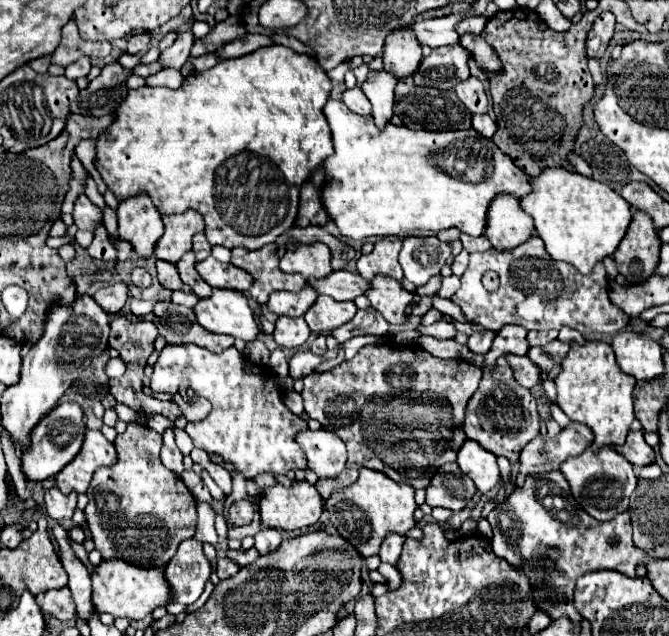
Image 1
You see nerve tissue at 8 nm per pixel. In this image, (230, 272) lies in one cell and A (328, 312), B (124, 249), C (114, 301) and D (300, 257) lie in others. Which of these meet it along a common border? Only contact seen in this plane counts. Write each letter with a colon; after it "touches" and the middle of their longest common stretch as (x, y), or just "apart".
A: apart
B: apart
C: apart
D: apart

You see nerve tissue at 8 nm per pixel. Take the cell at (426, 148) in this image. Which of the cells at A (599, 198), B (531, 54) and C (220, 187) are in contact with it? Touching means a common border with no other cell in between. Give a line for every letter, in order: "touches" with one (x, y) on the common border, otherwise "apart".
A: touches (529, 191)
B: touches (511, 159)
C: touches (330, 131)

